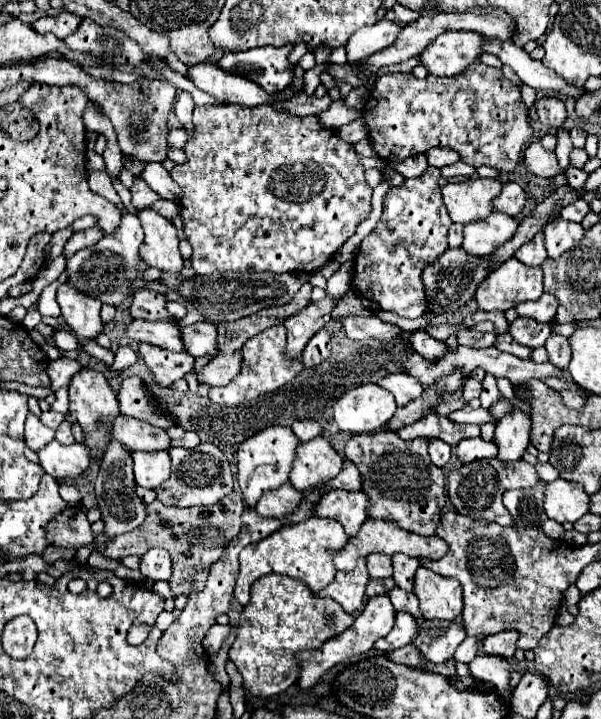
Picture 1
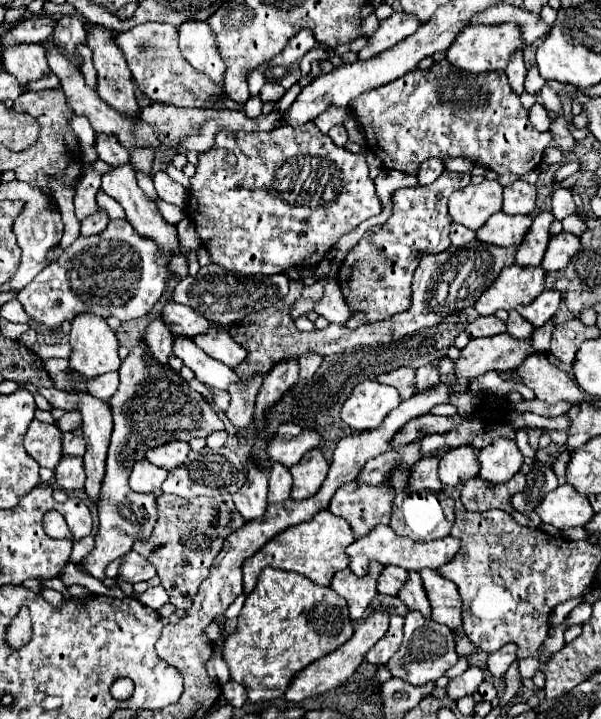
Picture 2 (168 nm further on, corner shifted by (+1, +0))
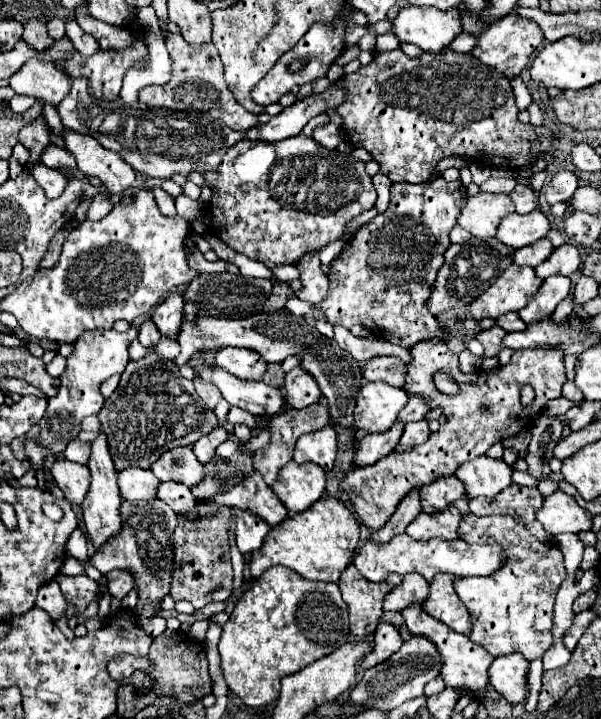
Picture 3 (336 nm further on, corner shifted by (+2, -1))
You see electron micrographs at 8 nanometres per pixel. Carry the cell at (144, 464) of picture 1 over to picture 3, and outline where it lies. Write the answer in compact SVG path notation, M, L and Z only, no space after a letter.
M130 466L130 468L124 468L118 472L120 494L128 502L156 498L158 484L160 484L160 480L152 474L152 470L142 470L142 468Z

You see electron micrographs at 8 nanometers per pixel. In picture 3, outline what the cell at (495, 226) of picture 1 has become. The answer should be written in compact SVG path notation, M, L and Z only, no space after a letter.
M534 210L524 216L512 212L502 220L496 238L506 246L518 250L534 244L540 238L546 238L550 230L552 230L550 220L540 210Z

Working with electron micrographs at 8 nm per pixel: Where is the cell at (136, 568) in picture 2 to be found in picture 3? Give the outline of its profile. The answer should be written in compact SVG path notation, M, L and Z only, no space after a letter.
M112 570L108 574L104 574L108 580L108 590L112 596L116 596L118 600L122 600L134 586L134 576L128 570Z

